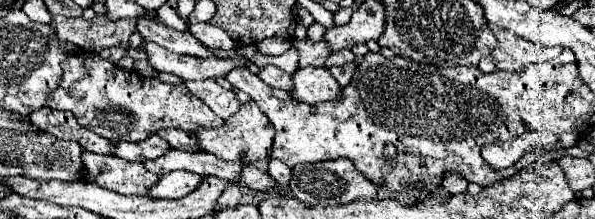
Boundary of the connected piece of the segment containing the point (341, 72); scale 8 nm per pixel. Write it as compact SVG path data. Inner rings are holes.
M350 61L344 67L332 67L330 73L336 77L338 83L342 83L342 87L346 87L354 75L354 69L356 69L356 61Z

